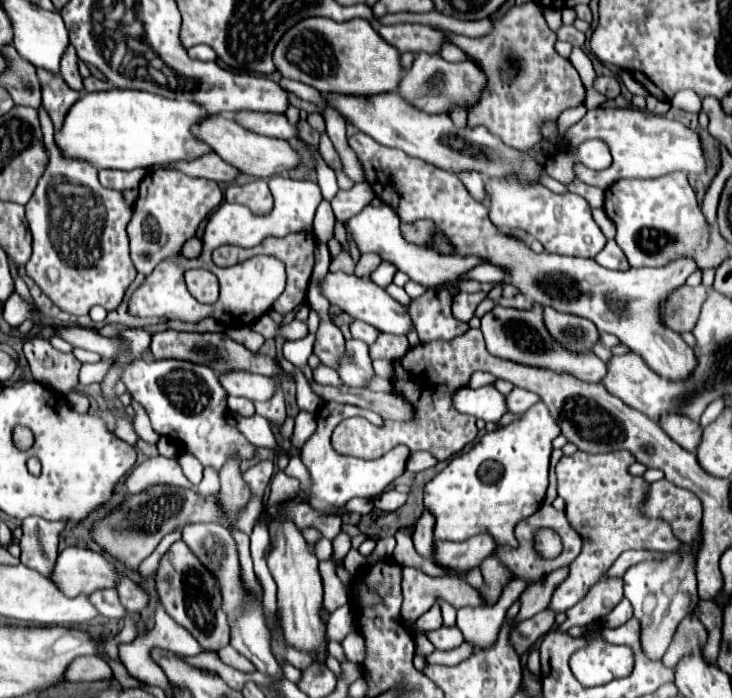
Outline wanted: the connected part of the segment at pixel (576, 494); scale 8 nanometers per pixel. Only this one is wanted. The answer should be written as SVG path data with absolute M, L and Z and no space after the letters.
M582 451L562 457L556 465L556 477L558 477L558 495L566 501L566 517L570 527L582 537L582 551L580 555L570 563L568 577L556 587L550 607L554 611L564 613L566 609L574 607L586 593L588 589L610 569L610 565L618 559L620 553L628 549L648 549L656 553L666 553L666 551L676 551L680 547L678 539L674 539L674 533L670 531L670 525L664 519L646 519L642 515L642 503L646 501L646 487L648 483L644 477L632 477L628 473L628 467L634 463L634 455L630 451L614 451L614 453L602 453L602 455L586 455Z

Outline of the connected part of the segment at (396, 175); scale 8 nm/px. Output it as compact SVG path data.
M356 133L348 141L350 141L350 147L356 151L356 155L366 171L366 181L372 185L372 191L376 193L376 197L382 199L384 203L388 203L398 213L398 217L402 221L412 223L418 219L432 219L438 225L438 229L452 241L452 245L456 247L456 255L480 255L480 257L486 257L492 265L506 267L510 273L508 283L518 287L534 303L550 305L562 313L574 313L574 315L590 319L598 327L598 331L616 335L624 345L628 345L634 353L638 353L652 371L656 371L664 379L674 379L674 381L686 379L686 375L690 375L690 371L694 371L694 363L698 363L694 351L682 341L682 337L678 333L666 329L660 321L662 301L670 295L670 291L684 285L690 273L698 271L698 265L694 263L694 259L690 259L690 257L674 259L674 263L666 263L666 267L656 267L656 269L646 267L646 269L610 271L610 269L598 265L594 259L552 255L548 251L536 255L526 243L512 239L504 231L496 229L492 225L492 221L488 219L488 209L482 207L482 203L476 201L466 191L466 187L460 183L460 179L456 175L450 175L450 171L442 171L440 167L422 163L422 159L408 157L406 153L402 153L398 149L382 147L366 133Z

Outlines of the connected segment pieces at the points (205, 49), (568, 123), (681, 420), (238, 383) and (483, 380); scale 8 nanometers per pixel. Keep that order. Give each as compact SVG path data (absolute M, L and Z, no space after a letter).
M194 45L194 47L188 51L188 55L190 55L192 59L198 59L198 61L216 61L216 57L218 57L208 45Z
M586 105L566 109L566 111L560 115L560 119L558 119L558 129L560 129L560 133L564 133L564 131L566 131L568 127L572 127L574 123L578 123L578 121L584 117L584 113L586 113Z
M664 415L658 423L660 427L664 427L666 435L670 435L670 439L674 439L680 447L684 447L690 453L696 451L702 437L702 427L698 423L686 419L684 415Z
M230 371L230 375L218 375L218 379L228 395L246 397L250 401L268 401L274 395L274 381L264 375Z
M474 373L470 379L470 387L482 387L482 385L494 385L496 377L490 373Z

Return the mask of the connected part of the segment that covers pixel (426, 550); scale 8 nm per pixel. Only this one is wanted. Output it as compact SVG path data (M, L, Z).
M424 509L422 517L418 519L416 523L416 529L414 529L414 547L420 555L424 557L430 557L432 555L432 543L434 543L434 535L432 535L432 529L434 529L434 515L430 515L428 509Z

